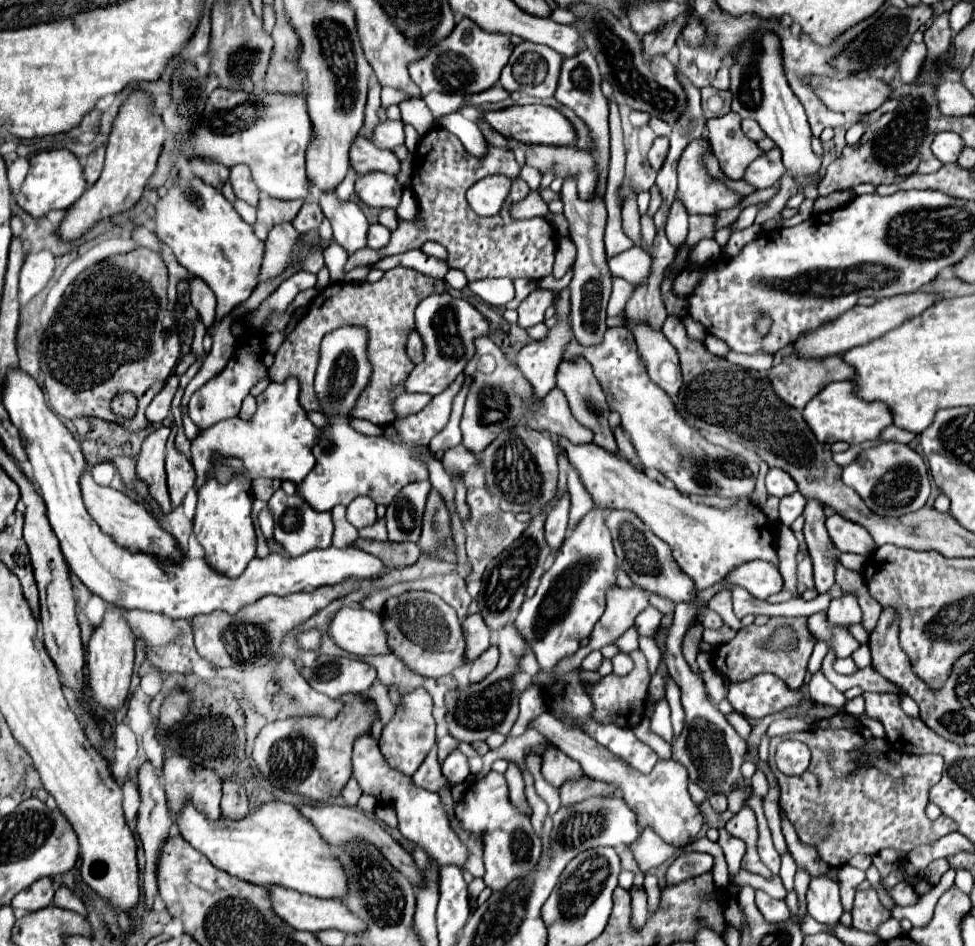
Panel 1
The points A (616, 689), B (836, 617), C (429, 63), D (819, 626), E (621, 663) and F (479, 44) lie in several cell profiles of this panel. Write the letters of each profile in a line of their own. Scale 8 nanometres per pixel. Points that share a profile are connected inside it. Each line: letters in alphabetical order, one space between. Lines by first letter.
A
B
C F
D
E

